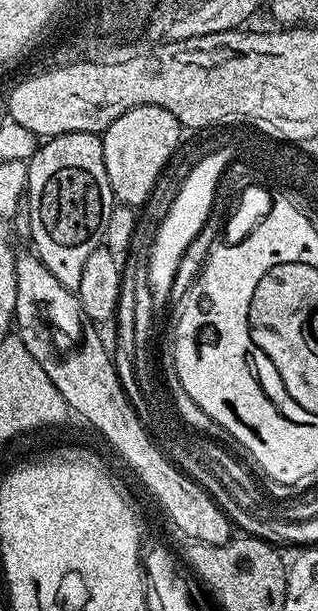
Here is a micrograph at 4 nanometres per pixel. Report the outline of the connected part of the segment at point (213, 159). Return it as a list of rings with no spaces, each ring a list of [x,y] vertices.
[[[217,149],[204,159],[200,159],[200,163],[196,163],[196,167],[192,167],[188,179],[184,179],[184,183],[168,211],[164,223],[160,223],[160,227],[156,231],[150,248],[150,258],[146,264],[151,299],[155,306],[160,307],[170,301],[172,283],[175,282],[176,269],[180,264],[180,259],[183,258],[184,251],[188,250],[188,245],[196,239],[211,215],[214,193],[220,189],[219,179],[224,167],[228,164],[227,157],[230,157],[230,152]]]

